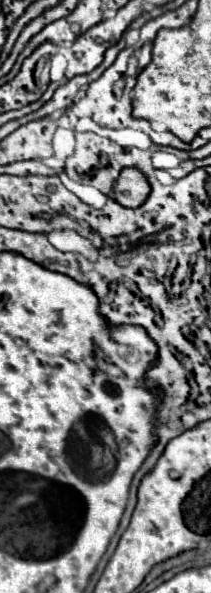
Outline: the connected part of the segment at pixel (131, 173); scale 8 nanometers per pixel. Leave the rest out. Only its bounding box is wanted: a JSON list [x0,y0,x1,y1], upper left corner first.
[112,167,150,207]

